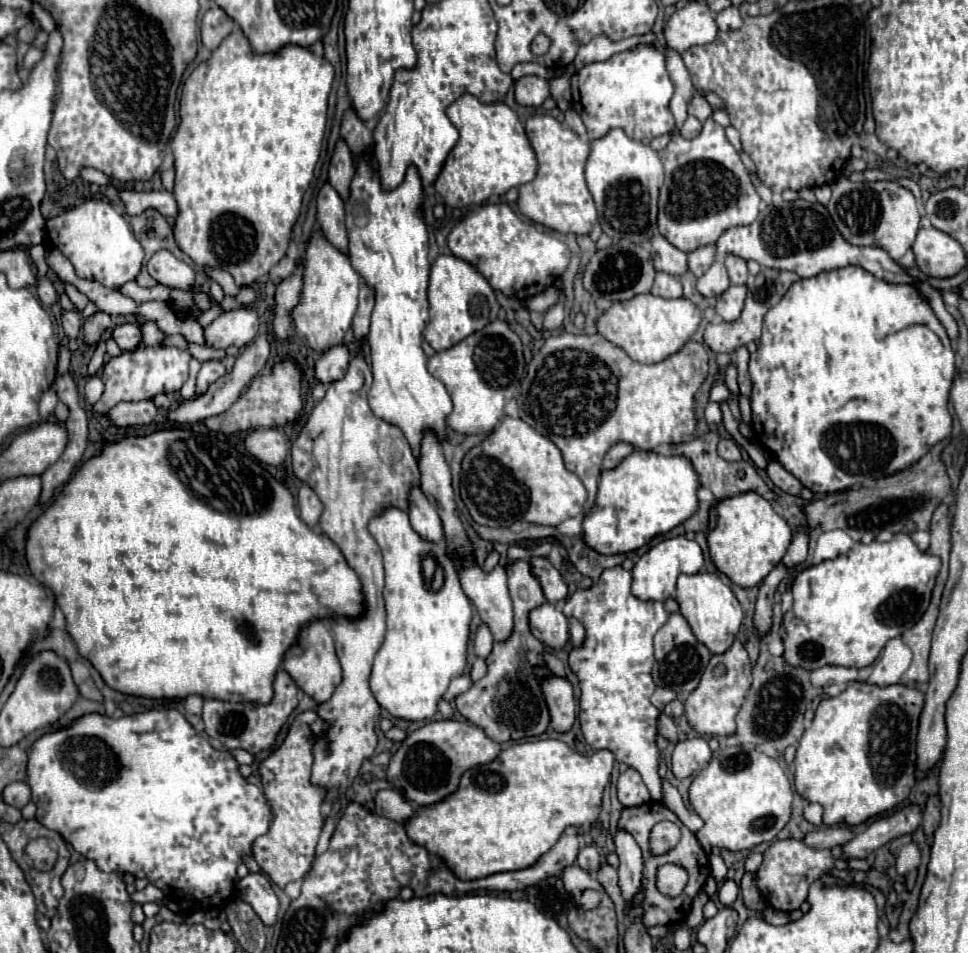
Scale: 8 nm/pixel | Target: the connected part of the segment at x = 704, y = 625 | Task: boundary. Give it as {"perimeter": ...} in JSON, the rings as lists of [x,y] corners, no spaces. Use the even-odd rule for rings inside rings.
{"perimeter":[[[699,572],[693,576],[681,574],[677,580],[675,600],[679,602],[679,610],[689,622],[695,638],[701,644],[705,644],[711,654],[723,654],[733,644],[743,622],[743,610],[731,588],[723,584],[717,574],[709,574],[709,572]]]}

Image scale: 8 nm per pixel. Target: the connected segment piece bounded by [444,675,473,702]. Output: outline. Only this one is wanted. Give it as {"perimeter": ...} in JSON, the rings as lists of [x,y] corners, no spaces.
{"perimeter":[[[463,675],[453,679],[445,693],[444,699],[449,702],[454,700],[459,694],[467,691],[472,684],[473,681],[469,675]]]}

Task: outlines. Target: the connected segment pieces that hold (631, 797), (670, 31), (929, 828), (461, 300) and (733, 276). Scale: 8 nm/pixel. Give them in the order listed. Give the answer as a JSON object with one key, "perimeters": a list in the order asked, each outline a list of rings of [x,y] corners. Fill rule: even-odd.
{"perimeters":[[[[627,768],[619,776],[617,792],[619,792],[619,800],[621,800],[623,806],[641,806],[641,804],[651,800],[647,786],[643,784],[639,772],[633,770],[633,768]]],[[[689,2],[685,8],[675,10],[665,24],[667,46],[677,52],[685,52],[695,44],[709,44],[717,32],[717,24],[705,2]]],[[[931,796],[927,800],[927,806],[923,810],[923,832],[925,836],[931,840],[937,826],[939,826],[939,820],[941,820],[941,802],[937,796]]],[[[437,256],[431,266],[431,278],[429,278],[429,316],[431,322],[425,328],[425,340],[437,350],[447,350],[467,338],[469,334],[483,330],[489,322],[497,318],[499,302],[493,294],[493,288],[487,284],[487,280],[467,262],[459,260],[457,256]]],[[[729,254],[729,256],[725,256],[725,266],[729,270],[731,284],[745,284],[747,282],[749,272],[747,272],[747,262],[743,258]]]]}

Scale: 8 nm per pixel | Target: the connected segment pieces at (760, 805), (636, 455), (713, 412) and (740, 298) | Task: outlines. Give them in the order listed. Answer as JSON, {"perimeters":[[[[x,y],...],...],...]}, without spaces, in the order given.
{"perimeters":[[[[729,746],[723,748],[693,780],[689,788],[689,802],[701,816],[705,826],[695,834],[699,844],[709,852],[713,846],[727,850],[749,850],[763,842],[775,840],[791,816],[793,792],[791,784],[775,758],[755,748]]],[[[635,450],[629,458],[625,458],[625,462],[621,462],[621,466],[601,472],[597,506],[593,506],[593,510],[589,510],[589,514],[583,520],[585,542],[589,542],[589,546],[593,546],[593,550],[601,554],[623,554],[637,550],[645,546],[653,536],[667,534],[669,530],[691,518],[699,506],[697,500],[699,488],[701,488],[699,476],[685,456],[661,456],[655,452]]],[[[709,402],[705,408],[705,418],[709,424],[721,424],[721,410],[717,402]]],[[[729,286],[729,290],[721,294],[721,300],[717,302],[717,314],[725,322],[737,320],[745,306],[745,294],[747,294],[747,286]]]]}

